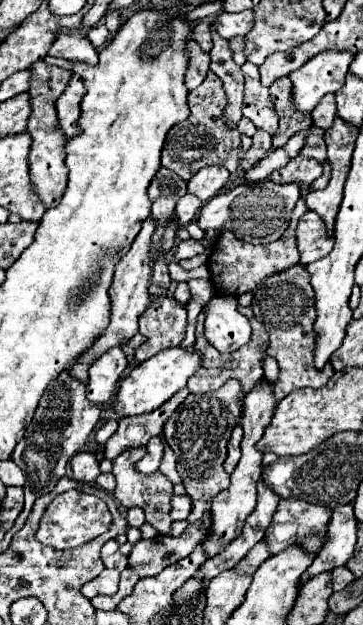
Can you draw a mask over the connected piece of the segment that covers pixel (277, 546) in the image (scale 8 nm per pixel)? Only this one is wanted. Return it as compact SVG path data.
M282 498L264 536L270 554L282 552L292 542L300 542L308 552L316 554L324 542L328 514L328 508L316 508L302 498Z

